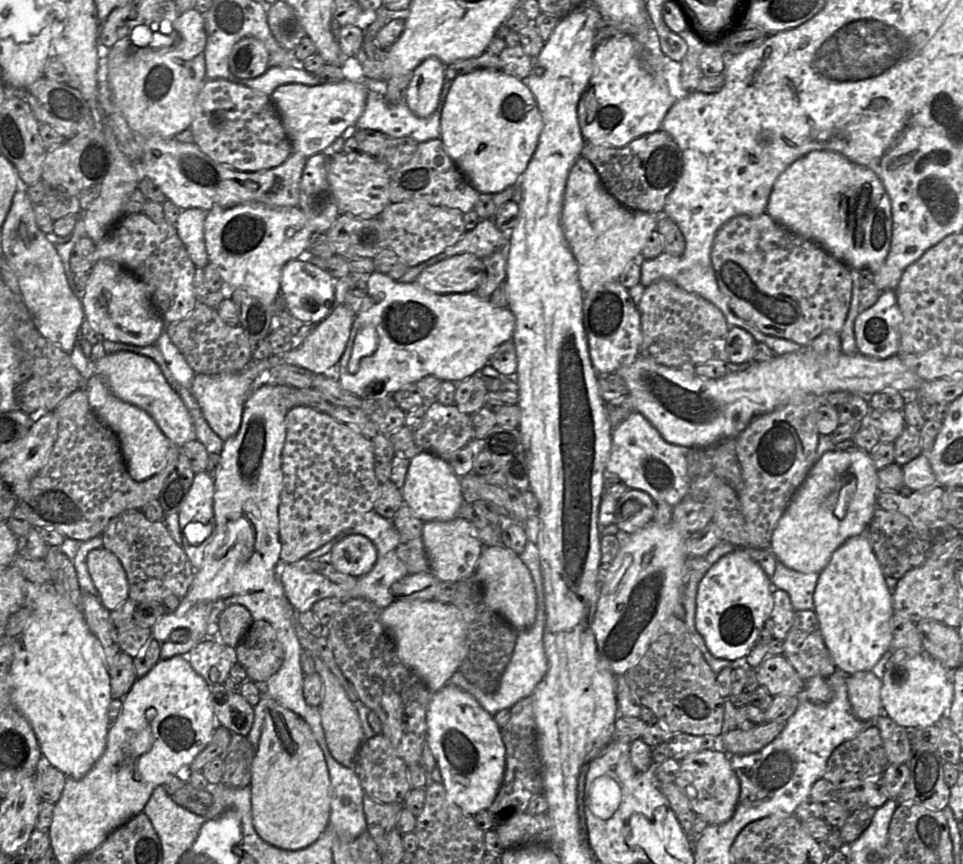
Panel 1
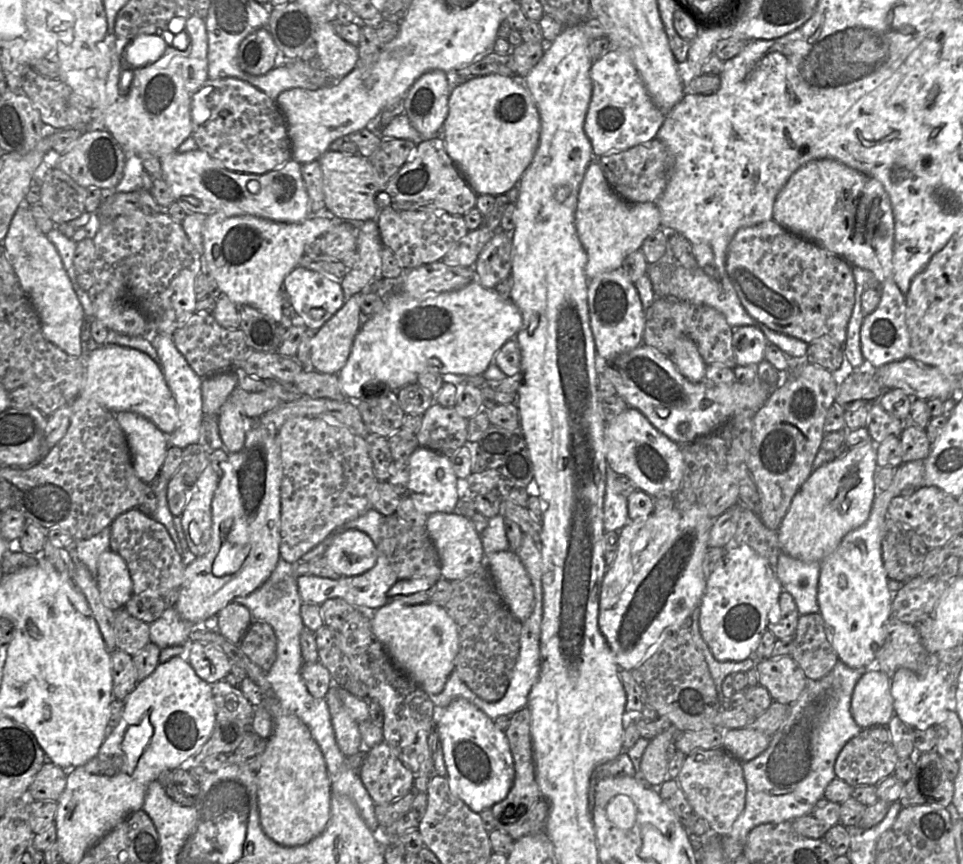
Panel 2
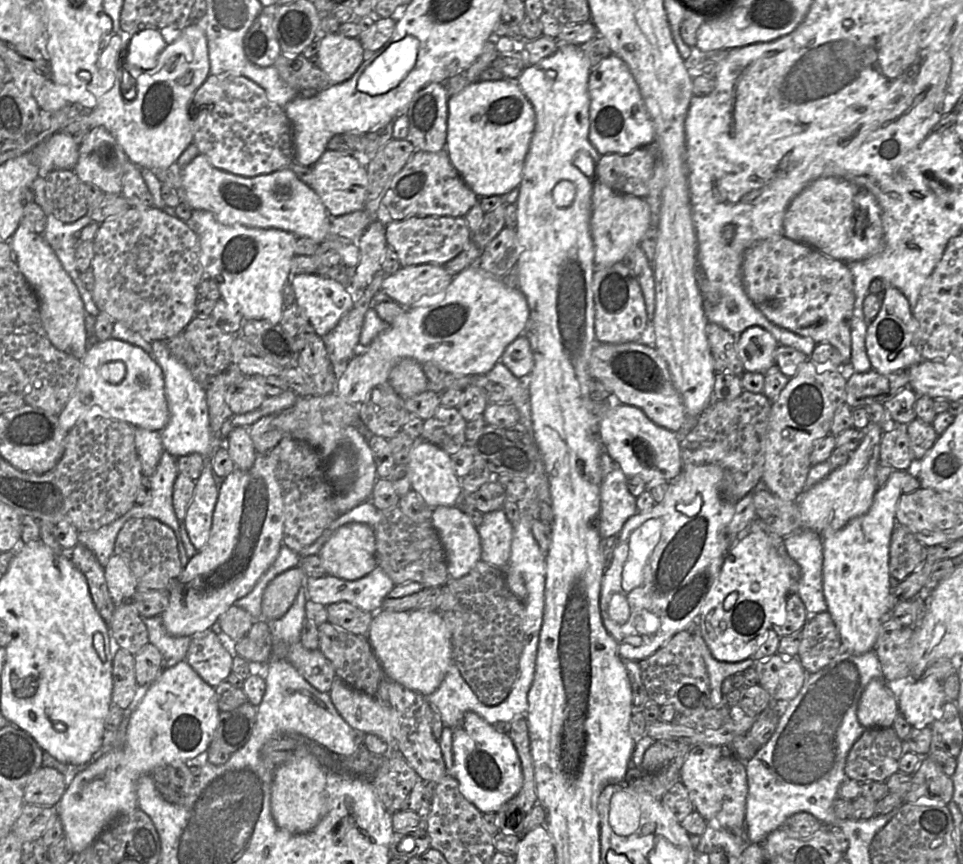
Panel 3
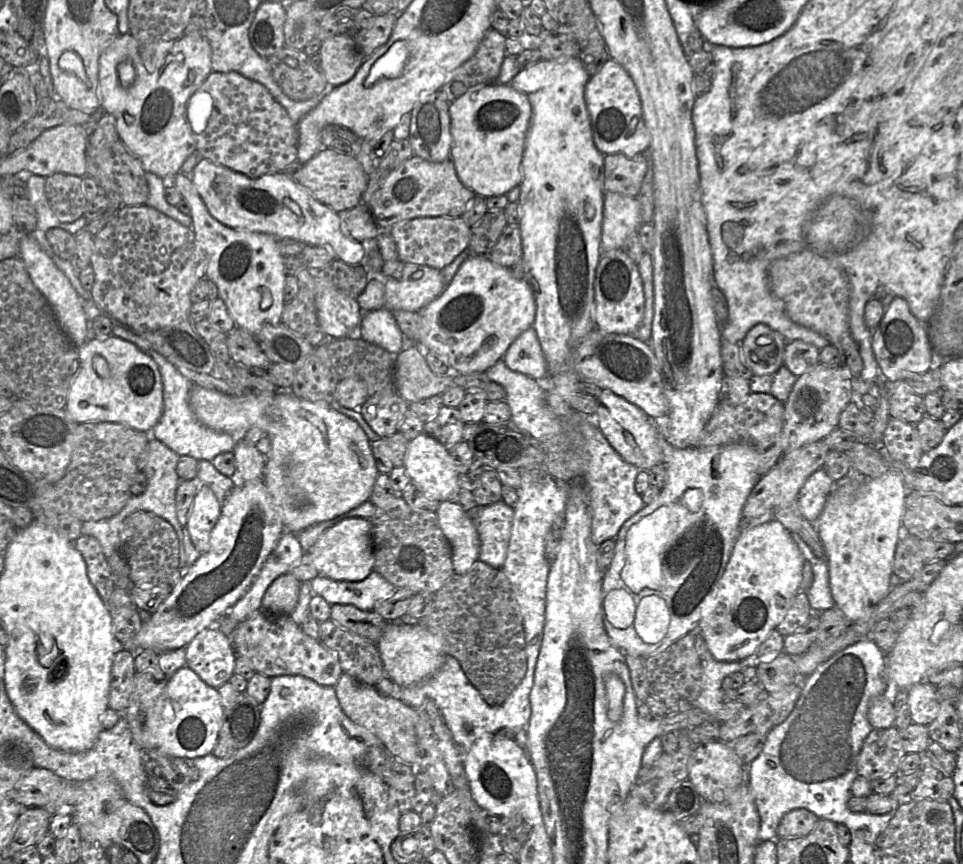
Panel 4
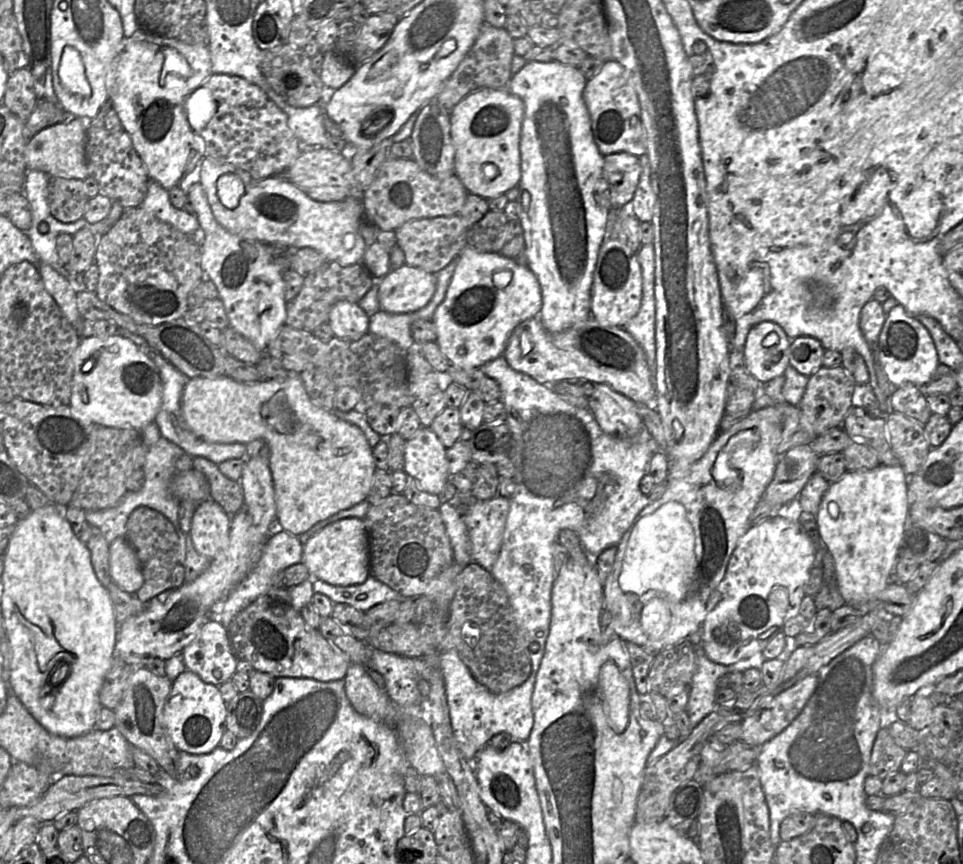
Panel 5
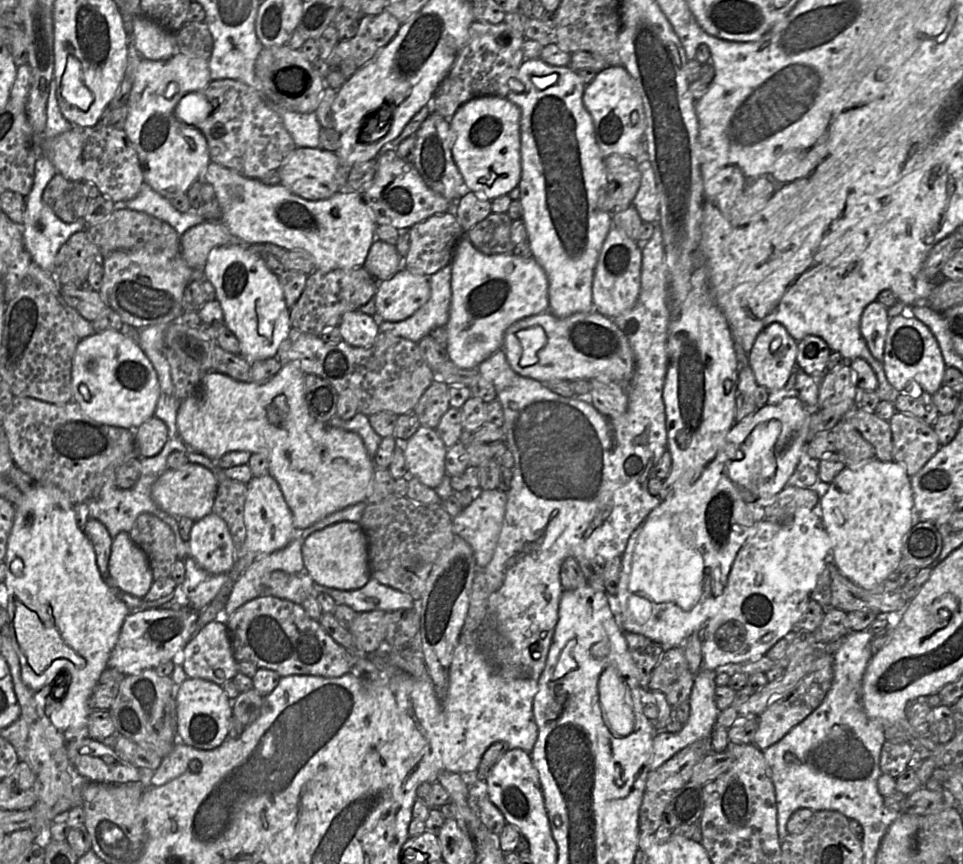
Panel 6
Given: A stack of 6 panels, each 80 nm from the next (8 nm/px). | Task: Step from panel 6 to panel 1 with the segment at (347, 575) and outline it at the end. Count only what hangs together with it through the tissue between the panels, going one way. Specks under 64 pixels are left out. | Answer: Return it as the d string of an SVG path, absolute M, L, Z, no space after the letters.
M353 534L338 542L330 551L331 564L339 572L361 577L369 573L377 561L374 543L364 535Z

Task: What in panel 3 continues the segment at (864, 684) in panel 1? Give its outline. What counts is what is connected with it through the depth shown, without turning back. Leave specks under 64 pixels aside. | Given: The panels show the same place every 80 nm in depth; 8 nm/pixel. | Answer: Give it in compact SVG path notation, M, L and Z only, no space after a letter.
M882 678L871 680L857 707L857 718L866 729L892 727L898 713L898 701Z

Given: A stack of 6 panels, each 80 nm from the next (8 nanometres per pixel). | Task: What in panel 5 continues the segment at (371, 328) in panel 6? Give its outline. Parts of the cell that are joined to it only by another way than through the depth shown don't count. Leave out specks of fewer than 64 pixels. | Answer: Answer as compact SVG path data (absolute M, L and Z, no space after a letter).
M346 300L336 302L329 312L328 324L335 337L356 341L369 332L370 316L357 303Z

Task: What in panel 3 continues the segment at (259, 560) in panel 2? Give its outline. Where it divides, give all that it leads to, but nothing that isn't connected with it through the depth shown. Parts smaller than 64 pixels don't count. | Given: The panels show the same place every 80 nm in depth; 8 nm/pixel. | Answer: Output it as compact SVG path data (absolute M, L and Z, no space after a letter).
M257 453L249 470L235 469L222 480L208 542L182 569L177 587L169 594L168 607L160 615L166 631L173 636L190 637L209 631L220 615L246 596L272 565L283 544L283 532L283 490L269 464L268 454Z

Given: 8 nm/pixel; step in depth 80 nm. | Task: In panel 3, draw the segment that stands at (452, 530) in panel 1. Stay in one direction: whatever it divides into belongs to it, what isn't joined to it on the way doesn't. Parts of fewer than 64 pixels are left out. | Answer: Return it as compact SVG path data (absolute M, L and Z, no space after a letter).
M438 506L431 523L446 553L449 578L467 575L481 560L482 552L479 533L469 516L457 506Z

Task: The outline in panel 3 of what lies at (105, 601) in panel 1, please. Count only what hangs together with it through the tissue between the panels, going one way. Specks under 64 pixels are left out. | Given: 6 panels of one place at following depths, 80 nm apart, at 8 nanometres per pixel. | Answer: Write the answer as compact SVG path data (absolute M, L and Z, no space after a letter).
M113 554L104 567L104 574L114 604L130 601L136 591L136 581L127 563Z

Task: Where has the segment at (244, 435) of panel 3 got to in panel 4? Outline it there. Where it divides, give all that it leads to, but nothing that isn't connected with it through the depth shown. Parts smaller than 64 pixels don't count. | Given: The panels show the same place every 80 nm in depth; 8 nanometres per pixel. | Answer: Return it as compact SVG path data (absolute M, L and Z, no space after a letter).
M243 437L237 442L232 451L236 472L230 478L235 481L236 486L244 482L264 481L266 457L260 451L248 443Z

